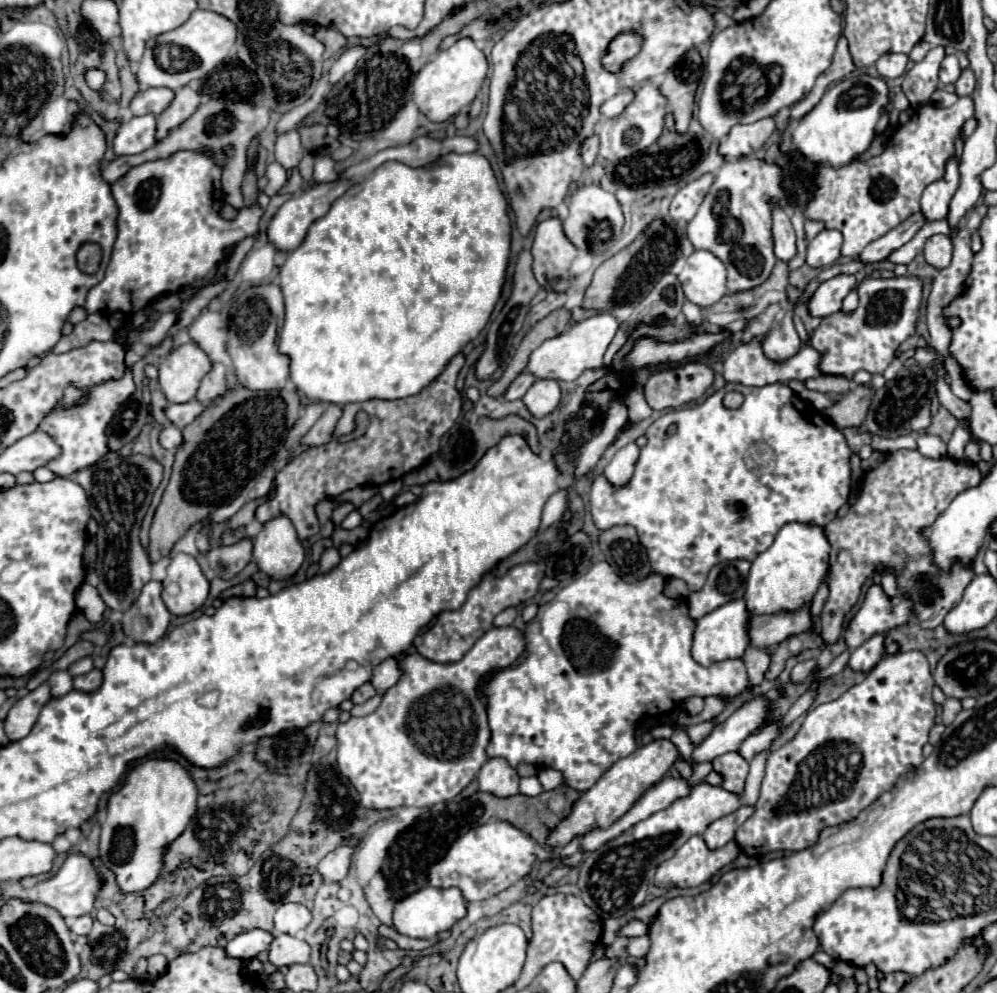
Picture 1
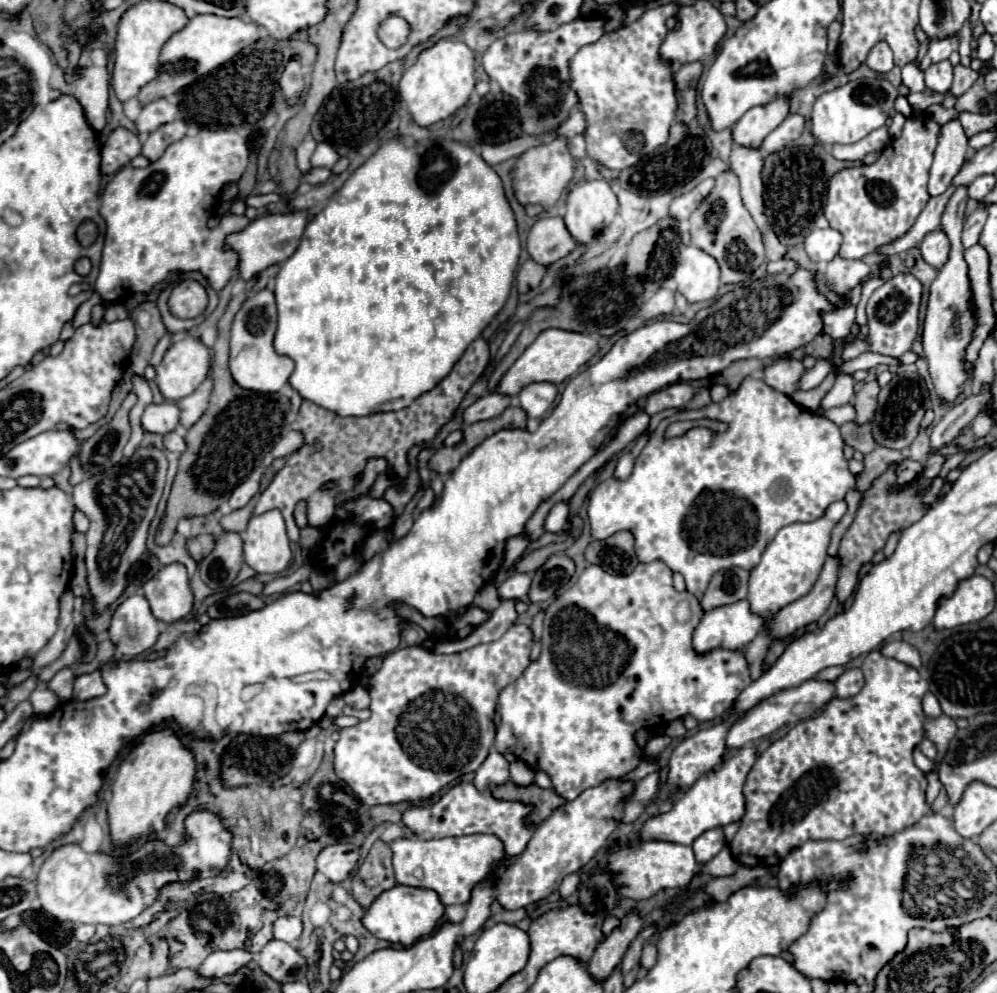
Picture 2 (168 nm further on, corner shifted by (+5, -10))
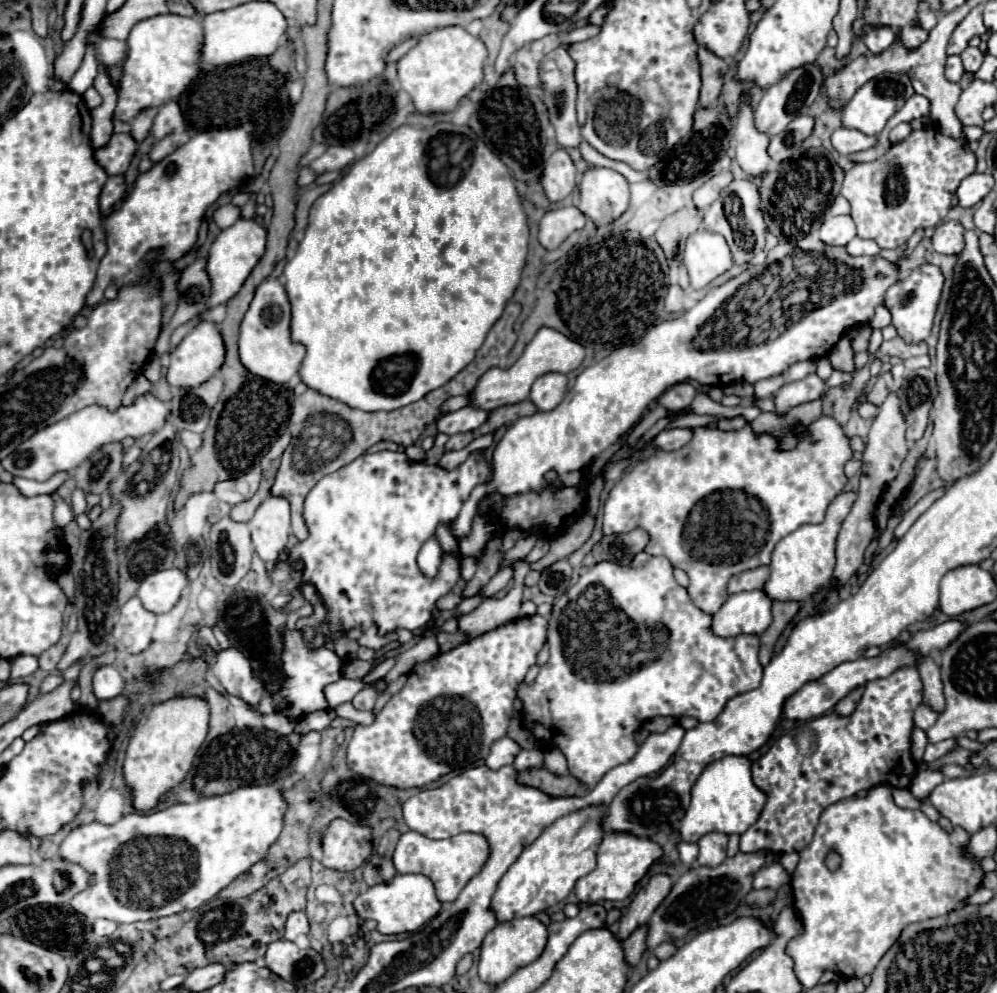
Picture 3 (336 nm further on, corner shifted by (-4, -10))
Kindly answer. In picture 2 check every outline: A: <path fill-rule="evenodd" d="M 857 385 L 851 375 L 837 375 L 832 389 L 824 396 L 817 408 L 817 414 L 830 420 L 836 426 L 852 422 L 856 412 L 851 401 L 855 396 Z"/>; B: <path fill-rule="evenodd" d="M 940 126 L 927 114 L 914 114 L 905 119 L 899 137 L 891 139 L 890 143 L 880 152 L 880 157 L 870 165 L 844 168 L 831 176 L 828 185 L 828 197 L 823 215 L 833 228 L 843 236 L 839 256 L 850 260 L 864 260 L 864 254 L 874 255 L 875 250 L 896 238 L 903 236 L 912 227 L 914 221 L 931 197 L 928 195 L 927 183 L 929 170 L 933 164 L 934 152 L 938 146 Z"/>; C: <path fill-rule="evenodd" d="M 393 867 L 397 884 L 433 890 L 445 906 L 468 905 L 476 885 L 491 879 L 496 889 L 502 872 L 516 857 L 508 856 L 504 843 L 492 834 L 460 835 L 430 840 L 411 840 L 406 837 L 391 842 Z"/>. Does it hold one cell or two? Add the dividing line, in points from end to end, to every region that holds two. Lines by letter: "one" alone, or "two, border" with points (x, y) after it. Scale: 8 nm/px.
A: two, border (850, 403), (828, 408), (820, 407)
B: one
C: one

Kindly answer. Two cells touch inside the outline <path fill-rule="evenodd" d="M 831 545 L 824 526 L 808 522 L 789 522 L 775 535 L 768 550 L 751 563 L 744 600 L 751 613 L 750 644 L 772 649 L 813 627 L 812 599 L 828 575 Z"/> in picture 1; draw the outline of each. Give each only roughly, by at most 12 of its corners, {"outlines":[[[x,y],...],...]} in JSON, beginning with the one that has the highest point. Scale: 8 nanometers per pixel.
{"outlines":[[[782,526],[751,563],[751,615],[798,610],[828,575],[824,526]],[[798,610],[751,615],[750,644],[772,649],[816,623]]]}

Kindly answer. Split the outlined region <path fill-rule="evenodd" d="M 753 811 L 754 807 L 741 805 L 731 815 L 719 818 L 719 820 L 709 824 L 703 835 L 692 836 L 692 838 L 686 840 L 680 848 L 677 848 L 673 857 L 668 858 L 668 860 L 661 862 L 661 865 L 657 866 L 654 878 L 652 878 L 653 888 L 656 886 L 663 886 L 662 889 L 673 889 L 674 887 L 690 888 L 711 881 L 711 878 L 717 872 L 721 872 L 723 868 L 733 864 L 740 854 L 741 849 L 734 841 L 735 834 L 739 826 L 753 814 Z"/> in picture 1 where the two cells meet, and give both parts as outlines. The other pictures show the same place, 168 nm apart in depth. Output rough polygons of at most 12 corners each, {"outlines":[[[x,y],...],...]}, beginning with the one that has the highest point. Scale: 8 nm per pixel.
{"outlines":[[[744,806],[719,818],[703,832],[709,850],[734,841],[739,826],[753,814]],[[692,836],[657,866],[653,888],[697,887],[733,864],[729,841],[709,850]]]}

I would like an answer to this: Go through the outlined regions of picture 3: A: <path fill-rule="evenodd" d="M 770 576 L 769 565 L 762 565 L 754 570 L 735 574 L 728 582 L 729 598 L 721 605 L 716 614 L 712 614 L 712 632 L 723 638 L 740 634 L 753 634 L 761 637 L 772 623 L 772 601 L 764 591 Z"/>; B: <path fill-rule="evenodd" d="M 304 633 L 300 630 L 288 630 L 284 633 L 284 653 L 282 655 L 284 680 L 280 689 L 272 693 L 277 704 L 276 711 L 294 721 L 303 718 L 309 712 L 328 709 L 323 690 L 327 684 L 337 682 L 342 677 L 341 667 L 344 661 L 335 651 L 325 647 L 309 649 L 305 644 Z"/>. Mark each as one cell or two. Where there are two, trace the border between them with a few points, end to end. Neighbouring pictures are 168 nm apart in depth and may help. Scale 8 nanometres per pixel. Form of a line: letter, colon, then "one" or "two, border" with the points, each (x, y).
A: two, border (763, 589), (749, 589), (729, 595)
B: one

